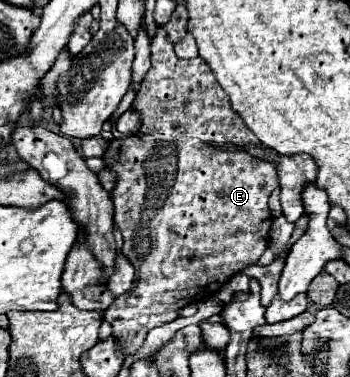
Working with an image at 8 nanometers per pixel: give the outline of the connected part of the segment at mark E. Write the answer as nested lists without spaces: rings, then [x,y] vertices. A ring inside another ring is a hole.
[[[158,25],[156,35],[150,41],[150,47],[152,47],[152,67],[144,75],[144,79],[140,83],[140,89],[136,93],[136,99],[132,103],[132,109],[142,117],[142,125],[140,125],[140,129],[136,133],[140,137],[140,143],[130,143],[130,139],[112,141],[108,145],[108,149],[106,149],[104,157],[102,157],[106,169],[110,169],[110,171],[114,171],[118,175],[118,181],[114,183],[114,189],[112,189],[112,201],[114,201],[114,207],[116,207],[114,223],[118,225],[118,229],[120,229],[120,233],[124,237],[124,247],[122,247],[124,257],[136,269],[134,289],[124,293],[122,297],[116,297],[114,303],[110,305],[110,309],[104,313],[104,319],[112,325],[112,335],[116,335],[116,339],[122,341],[122,347],[124,347],[126,355],[134,353],[142,345],[146,333],[151,329],[174,321],[178,317],[178,309],[182,309],[182,307],[186,307],[190,303],[198,303],[198,301],[204,301],[204,299],[212,297],[234,273],[242,271],[248,265],[254,265],[260,259],[260,255],[268,247],[268,233],[270,233],[270,225],[272,225],[272,215],[268,211],[268,197],[270,197],[270,193],[274,189],[280,187],[276,163],[270,161],[270,159],[260,159],[260,157],[254,157],[252,153],[248,153],[248,147],[256,145],[258,141],[254,139],[252,131],[244,125],[240,115],[236,115],[236,111],[232,109],[232,105],[228,101],[228,95],[222,91],[218,81],[212,77],[210,65],[204,59],[178,59],[174,49],[172,49],[172,43],[168,39],[168,33],[166,33],[164,25]],[[212,143],[232,145],[234,149],[220,149],[220,147],[214,147]]]

